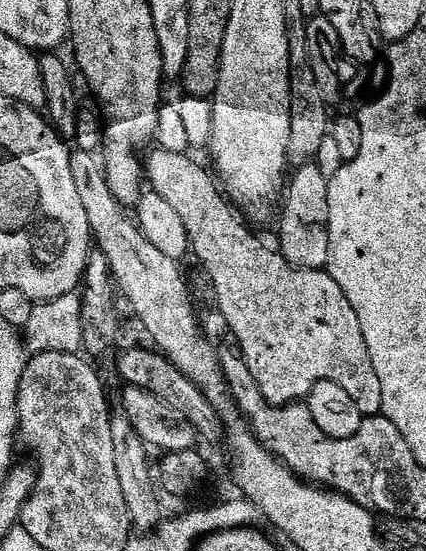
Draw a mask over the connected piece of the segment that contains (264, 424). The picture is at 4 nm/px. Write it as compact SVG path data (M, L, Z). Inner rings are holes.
M232 341L223 342L219 346L218 359L221 361L221 369L225 386L228 388L237 410L250 421L252 433L262 446L272 455L283 462L300 479L306 473L316 475L318 469L324 469L330 459L332 440L324 437L315 439L316 431L310 422L312 415L310 408L304 403L293 403L283 408L276 408L264 402L262 393L253 381L251 370L244 361L243 351Z

